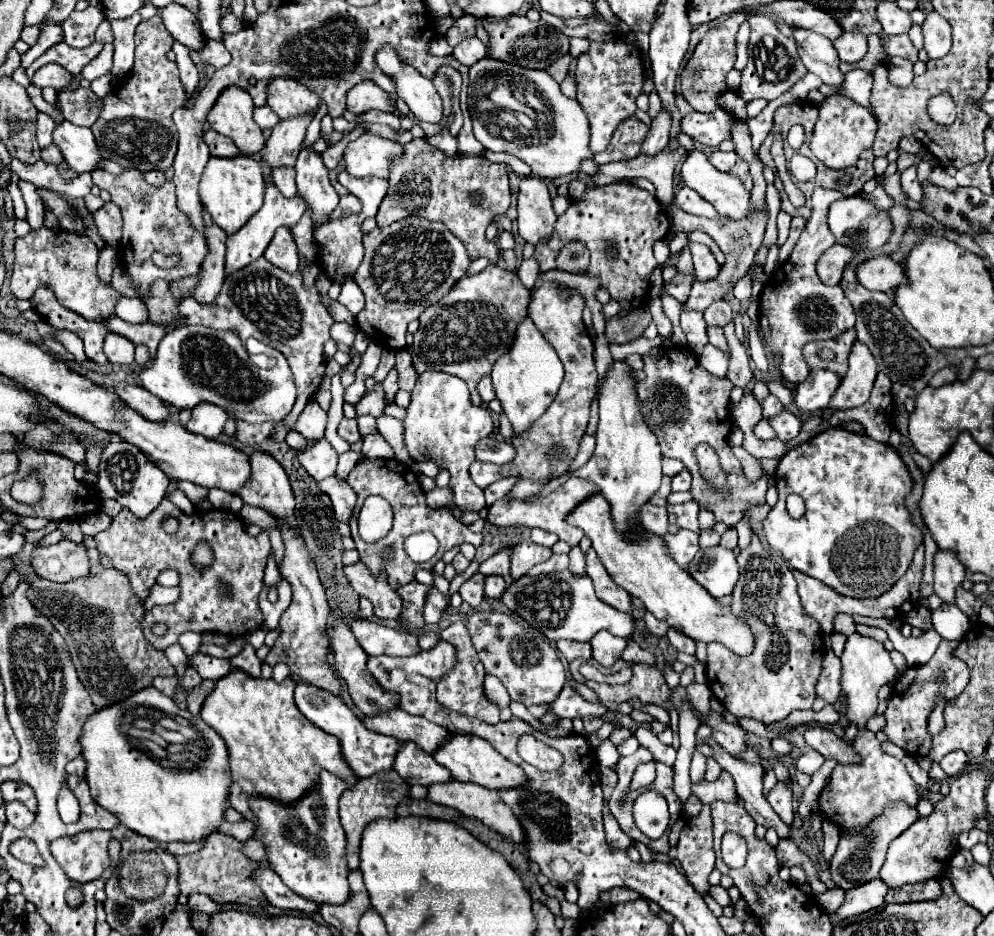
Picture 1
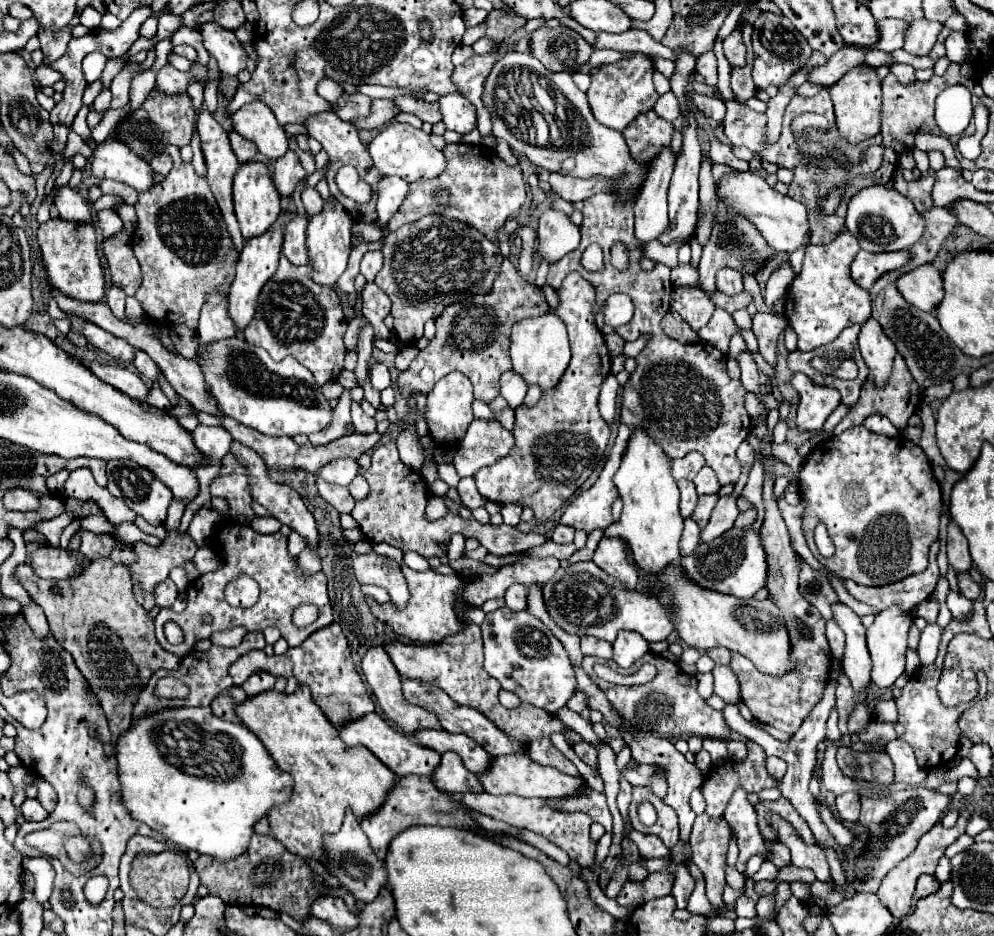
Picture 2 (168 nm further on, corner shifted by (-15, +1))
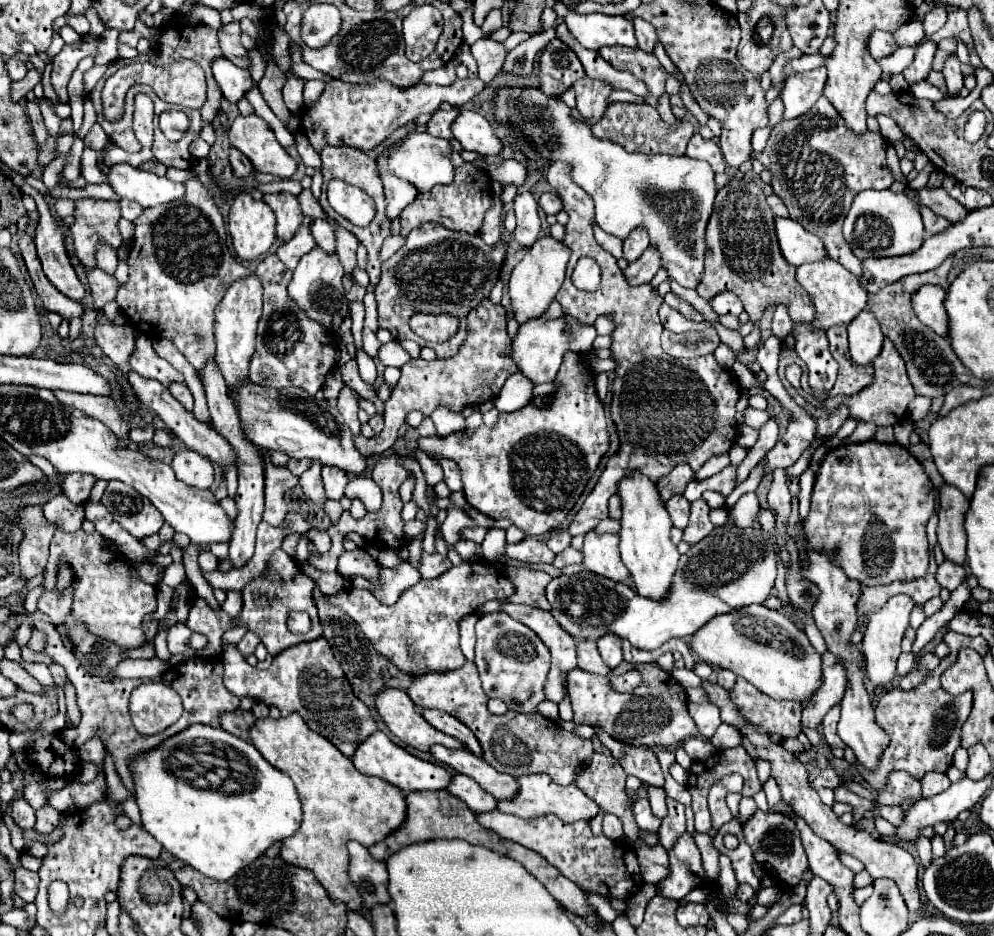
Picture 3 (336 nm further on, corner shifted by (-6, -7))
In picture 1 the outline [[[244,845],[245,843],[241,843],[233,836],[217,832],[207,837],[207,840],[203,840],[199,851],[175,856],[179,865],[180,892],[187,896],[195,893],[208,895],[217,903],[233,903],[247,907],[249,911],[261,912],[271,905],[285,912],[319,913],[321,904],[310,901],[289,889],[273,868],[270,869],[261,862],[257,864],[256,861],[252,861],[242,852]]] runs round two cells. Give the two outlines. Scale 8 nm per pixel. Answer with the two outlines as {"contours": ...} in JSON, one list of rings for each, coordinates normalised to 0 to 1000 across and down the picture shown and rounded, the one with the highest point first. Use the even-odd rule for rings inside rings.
{"contours":[[[[218,889],[208,894],[208,897],[204,897],[200,909],[190,913],[176,915],[180,924],[181,953],[188,957],[196,954],[209,956],[218,965],[234,965],[248,969],[251,973],[263,974],[270,969],[272,967],[270,959],[255,940],[260,923],[243,910],[245,903],[246,901],[242,901],[234,893]]],[[[263,921],[260,922],[260,928],[257,936],[255,936],[255,940],[263,948],[273,968],[287,974],[304,973],[304,975],[314,976],[322,973],[323,966],[312,963],[291,950],[275,927],[272,928]]]]}

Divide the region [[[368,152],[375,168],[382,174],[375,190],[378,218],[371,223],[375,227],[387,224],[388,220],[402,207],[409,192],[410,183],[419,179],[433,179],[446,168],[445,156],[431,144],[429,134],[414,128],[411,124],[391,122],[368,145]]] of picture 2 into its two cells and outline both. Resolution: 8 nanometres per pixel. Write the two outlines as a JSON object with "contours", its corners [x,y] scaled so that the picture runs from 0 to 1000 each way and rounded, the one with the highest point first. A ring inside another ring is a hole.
{"contours":[[[[393,130],[370,155],[370,162],[381,185],[388,188],[402,188],[409,196],[422,191],[436,191],[449,179],[448,167],[434,154],[432,143],[416,137],[413,132]]],[[[384,187],[379,196],[377,206],[379,207],[378,226],[380,233],[373,239],[377,243],[385,241],[404,221],[409,210],[412,196],[409,196],[402,188]]]]}

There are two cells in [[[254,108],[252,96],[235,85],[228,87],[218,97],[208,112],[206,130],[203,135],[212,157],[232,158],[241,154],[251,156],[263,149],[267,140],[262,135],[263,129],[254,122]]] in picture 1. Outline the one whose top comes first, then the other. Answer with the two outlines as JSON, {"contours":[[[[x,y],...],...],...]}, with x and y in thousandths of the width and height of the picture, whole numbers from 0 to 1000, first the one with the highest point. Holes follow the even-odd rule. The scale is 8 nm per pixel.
{"contours":[[[[232,91],[210,118],[207,136],[233,149],[243,166],[259,165],[269,150],[264,144],[265,138],[256,130],[256,115],[254,103]]],[[[207,136],[204,147],[205,152],[209,154],[213,168],[233,169],[242,166],[233,149],[220,144],[213,137]]]]}

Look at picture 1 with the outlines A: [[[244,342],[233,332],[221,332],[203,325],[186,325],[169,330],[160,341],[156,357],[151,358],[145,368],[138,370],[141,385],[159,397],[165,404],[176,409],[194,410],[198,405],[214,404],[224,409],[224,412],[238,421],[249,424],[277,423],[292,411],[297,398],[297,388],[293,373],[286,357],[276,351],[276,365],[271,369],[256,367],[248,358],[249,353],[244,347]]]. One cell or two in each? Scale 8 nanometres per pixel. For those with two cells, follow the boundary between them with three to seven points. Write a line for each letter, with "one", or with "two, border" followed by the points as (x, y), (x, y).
A: one

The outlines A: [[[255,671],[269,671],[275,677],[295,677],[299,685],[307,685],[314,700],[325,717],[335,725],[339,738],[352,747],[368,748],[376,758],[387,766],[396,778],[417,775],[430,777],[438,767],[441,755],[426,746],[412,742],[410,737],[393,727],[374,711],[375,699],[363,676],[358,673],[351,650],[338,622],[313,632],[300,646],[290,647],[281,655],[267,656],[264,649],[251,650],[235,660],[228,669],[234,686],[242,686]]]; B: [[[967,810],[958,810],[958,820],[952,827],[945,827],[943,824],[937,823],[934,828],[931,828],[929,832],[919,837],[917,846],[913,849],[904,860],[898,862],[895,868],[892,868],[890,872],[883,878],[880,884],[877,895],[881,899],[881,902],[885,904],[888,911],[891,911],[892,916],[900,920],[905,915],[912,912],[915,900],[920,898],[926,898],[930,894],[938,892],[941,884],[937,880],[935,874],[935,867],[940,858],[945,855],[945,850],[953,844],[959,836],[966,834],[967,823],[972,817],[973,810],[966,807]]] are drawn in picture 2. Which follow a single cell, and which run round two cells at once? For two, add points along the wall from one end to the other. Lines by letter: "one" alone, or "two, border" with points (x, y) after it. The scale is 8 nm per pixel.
A: two, border (373, 711), (354, 719), (335, 726)
B: two, border (933, 875), (928, 873), (922, 874), (916, 880), (913, 893), (915, 899)

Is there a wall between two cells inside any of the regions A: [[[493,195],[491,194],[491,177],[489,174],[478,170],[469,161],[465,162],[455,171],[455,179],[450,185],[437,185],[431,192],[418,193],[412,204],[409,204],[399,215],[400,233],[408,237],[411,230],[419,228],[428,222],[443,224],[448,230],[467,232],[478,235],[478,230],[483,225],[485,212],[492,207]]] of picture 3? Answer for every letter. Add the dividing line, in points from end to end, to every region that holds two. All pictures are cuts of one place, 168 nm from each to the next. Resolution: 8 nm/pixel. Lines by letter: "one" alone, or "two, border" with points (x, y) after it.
A: one

